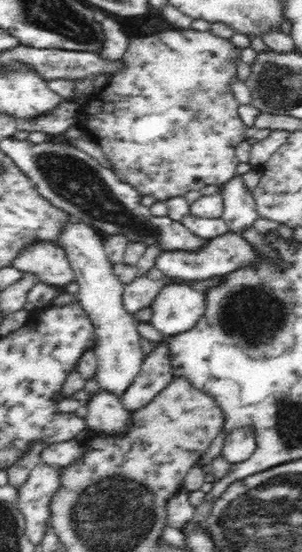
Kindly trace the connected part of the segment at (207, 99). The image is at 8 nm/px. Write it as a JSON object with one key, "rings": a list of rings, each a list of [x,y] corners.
{"rings":[[[192,28],[188,30],[173,29],[161,31],[160,33],[142,36],[138,39],[130,38],[128,47],[121,57],[123,68],[120,68],[111,75],[111,80],[106,87],[94,92],[89,100],[82,104],[76,123],[100,145],[107,159],[114,166],[112,171],[116,173],[116,178],[134,187],[134,189],[140,192],[142,197],[154,196],[158,202],[166,202],[168,199],[184,196],[189,191],[199,191],[208,185],[222,187],[222,185],[230,182],[236,176],[239,165],[236,145],[247,139],[244,136],[247,125],[239,116],[238,100],[234,98],[234,94],[230,90],[230,81],[237,77],[236,67],[238,67],[238,63],[241,61],[240,50],[229,39],[218,37],[210,31],[202,32],[192,30]]]}

